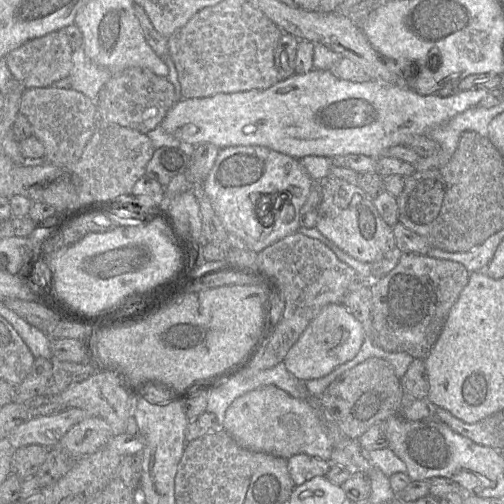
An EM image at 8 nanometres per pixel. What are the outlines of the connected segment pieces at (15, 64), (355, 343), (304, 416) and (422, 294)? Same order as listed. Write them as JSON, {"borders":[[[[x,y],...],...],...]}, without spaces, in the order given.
{"borders":[[[[64,29],[50,32],[42,37],[29,40],[12,50],[6,57],[13,77],[25,88],[50,87],[54,82],[69,76],[72,69],[73,49]]],[[[343,303],[328,304],[309,323],[283,362],[287,370],[300,380],[322,378],[337,366],[354,358],[365,339],[362,324]]],[[[275,385],[258,387],[235,399],[226,410],[222,429],[245,449],[271,454],[284,459],[303,453],[330,461],[334,448],[316,407],[307,400],[292,397]]],[[[402,253],[397,266],[379,280],[370,282],[372,292],[371,340],[389,352],[406,352],[413,358],[424,359],[438,340],[449,312],[468,284],[470,272],[464,265],[414,253]]]]}

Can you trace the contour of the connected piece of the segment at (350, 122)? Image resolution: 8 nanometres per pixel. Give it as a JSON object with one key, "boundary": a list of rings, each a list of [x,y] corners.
{"boundary":[[[313,69],[306,74],[294,74],[280,80],[267,89],[181,99],[167,111],[160,125],[165,132],[175,136],[187,147],[203,143],[214,144],[220,149],[230,146],[263,146],[296,159],[346,155],[365,155],[378,159],[390,147],[405,145],[415,136],[425,135],[457,114],[478,106],[487,92],[484,89],[471,89],[459,91],[449,97],[420,95],[409,87],[387,85],[376,80],[354,83],[339,79],[328,70]]]}

